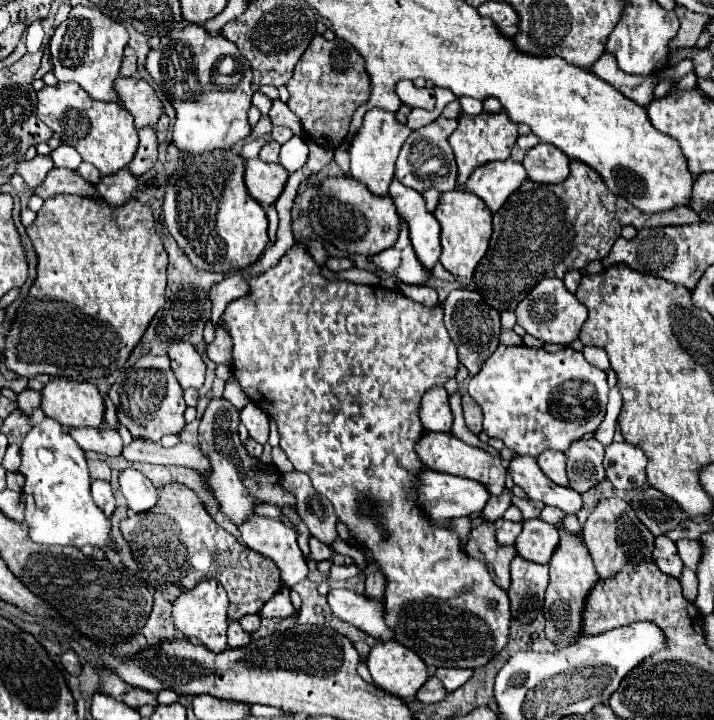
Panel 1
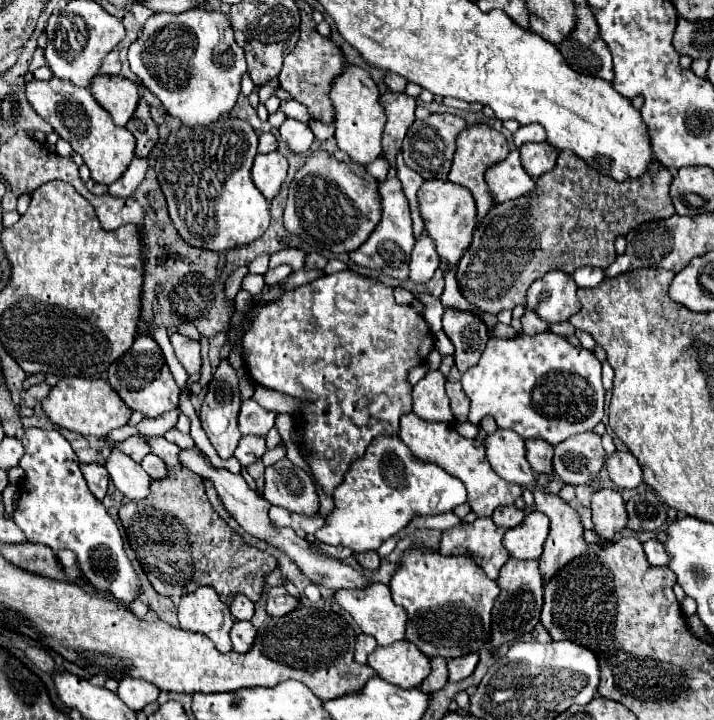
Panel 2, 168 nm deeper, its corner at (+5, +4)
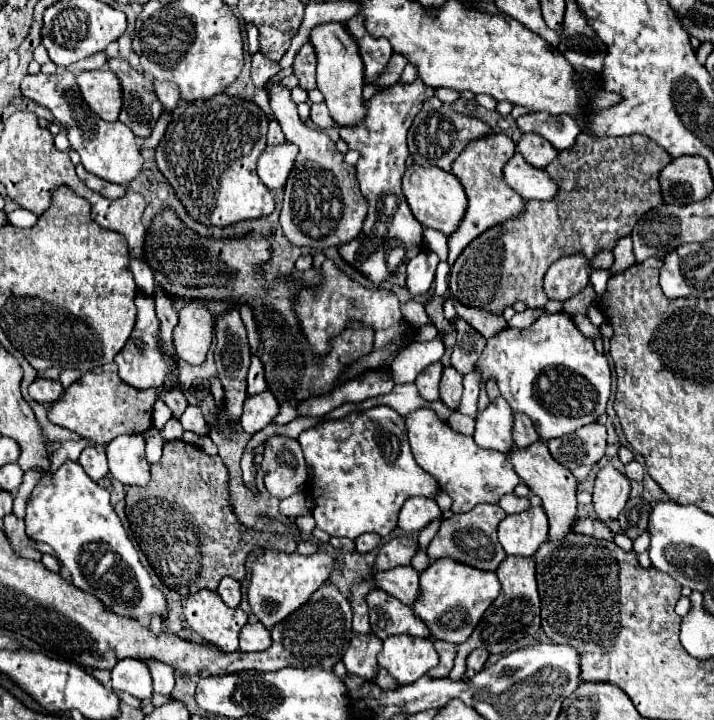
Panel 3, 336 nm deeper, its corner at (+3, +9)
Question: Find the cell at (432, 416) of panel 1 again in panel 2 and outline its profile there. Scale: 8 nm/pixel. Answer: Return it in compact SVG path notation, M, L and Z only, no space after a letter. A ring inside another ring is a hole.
M429 370L425 378L413 386L413 414L427 422L455 422L445 394L445 376L439 370Z

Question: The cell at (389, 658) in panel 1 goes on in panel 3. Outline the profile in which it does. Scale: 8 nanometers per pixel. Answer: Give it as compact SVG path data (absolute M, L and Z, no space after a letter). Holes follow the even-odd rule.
M391 635L383 641L383 649L377 655L377 663L389 671L401 685L415 683L431 667L435 667L439 655L433 641L411 637L411 635Z

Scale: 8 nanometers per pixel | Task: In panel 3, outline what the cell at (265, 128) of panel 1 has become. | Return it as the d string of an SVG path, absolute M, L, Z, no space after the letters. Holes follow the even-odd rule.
M261 51L253 53L251 55L251 61L253 61L253 67L251 67L251 77L253 81L257 83L257 87L265 87L265 83L277 75L281 71L279 63L277 61L269 61L265 55L261 55Z

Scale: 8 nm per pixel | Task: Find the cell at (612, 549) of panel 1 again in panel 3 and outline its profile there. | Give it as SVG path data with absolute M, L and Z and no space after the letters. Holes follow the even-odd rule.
M613 465L599 469L593 487L593 505L601 521L617 519L617 515L627 503L627 495L629 479L623 473L619 473Z

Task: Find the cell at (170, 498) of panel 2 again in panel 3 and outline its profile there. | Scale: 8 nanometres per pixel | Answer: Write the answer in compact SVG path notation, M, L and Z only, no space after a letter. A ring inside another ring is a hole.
M181 439L167 441L159 463L151 465L151 481L147 487L129 487L125 495L127 519L131 531L147 555L157 577L173 591L183 597L193 595L201 589L217 589L223 577L241 581L245 577L245 557L255 549L255 531L241 525L233 513L229 501L229 471L221 457L211 457L199 447Z

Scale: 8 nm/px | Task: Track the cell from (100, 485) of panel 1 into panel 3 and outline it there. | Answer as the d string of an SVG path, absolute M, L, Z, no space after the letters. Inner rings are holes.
M91 445L91 447L85 447L79 455L79 465L85 469L85 473L93 479L93 481L99 481L105 477L105 473L109 471L107 465L105 465L105 451L103 447L97 447L97 445Z

